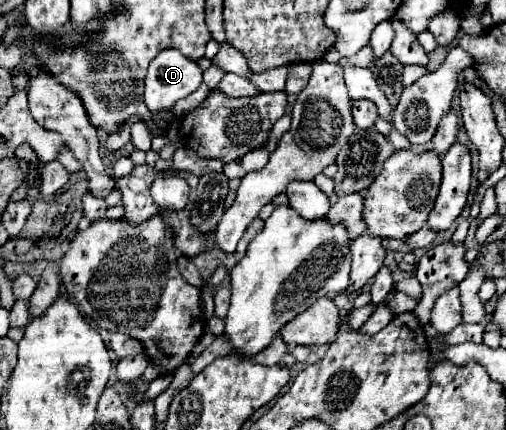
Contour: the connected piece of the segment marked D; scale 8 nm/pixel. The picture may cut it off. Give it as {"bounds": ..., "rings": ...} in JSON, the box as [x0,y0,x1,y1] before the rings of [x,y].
{"bounds":[143,49,203,113],"rings":[[[175,49],[161,51],[149,65],[143,101],[151,113],[171,109],[179,99],[193,93],[203,81],[199,65]]]}

